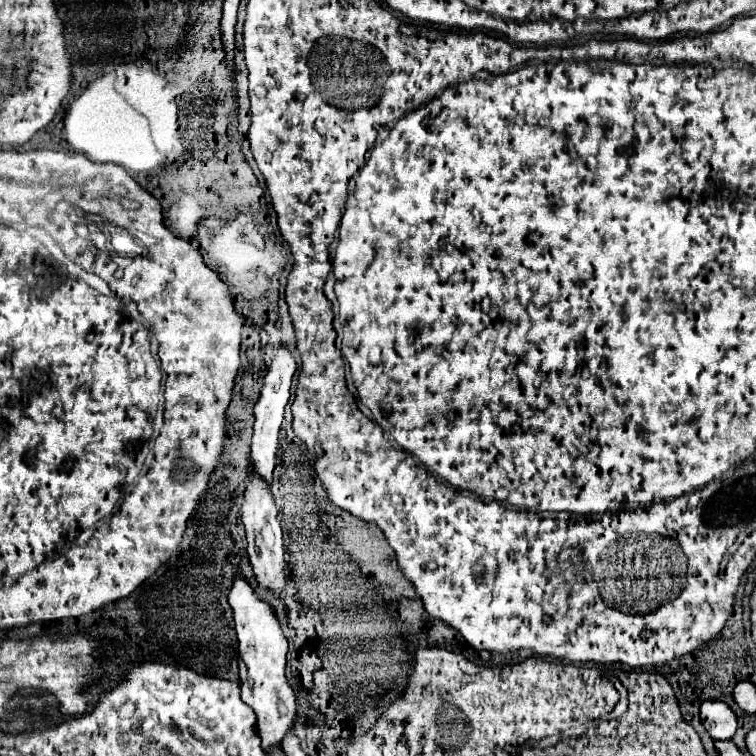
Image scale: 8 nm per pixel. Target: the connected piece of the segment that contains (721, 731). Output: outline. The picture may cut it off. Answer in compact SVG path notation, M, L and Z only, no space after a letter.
M705 700L701 704L701 724L713 740L731 740L737 730L737 716L725 702Z

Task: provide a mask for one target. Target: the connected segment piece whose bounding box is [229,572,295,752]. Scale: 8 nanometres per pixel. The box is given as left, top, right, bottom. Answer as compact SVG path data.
M235 572L233 586L229 592L229 606L233 608L235 630L239 640L241 698L253 708L263 748L265 752L269 752L271 746L281 746L281 736L293 730L295 722L295 694L285 676L287 638L281 632L275 608L255 594L253 586L241 576L241 572Z

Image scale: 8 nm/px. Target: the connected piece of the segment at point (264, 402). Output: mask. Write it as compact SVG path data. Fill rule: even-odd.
M281 342L275 344L273 360L271 360L271 366L265 374L261 396L255 404L255 432L253 432L253 442L251 442L251 460L257 468L257 472L261 472L261 476L265 476L265 480L269 480L269 482L273 478L277 436L279 436L279 428L281 428L281 422L283 422L285 404L289 402L289 396L291 396L291 380L293 380L295 370L297 370L297 362L293 358L293 352Z

